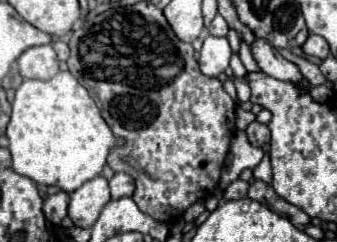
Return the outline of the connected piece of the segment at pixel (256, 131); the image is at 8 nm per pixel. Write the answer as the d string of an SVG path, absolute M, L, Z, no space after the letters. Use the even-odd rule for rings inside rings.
M258 121L250 123L248 129L246 129L246 133L248 133L250 143L256 145L256 147L262 147L262 145L266 145L270 141L270 129L268 129L268 125L262 125Z

